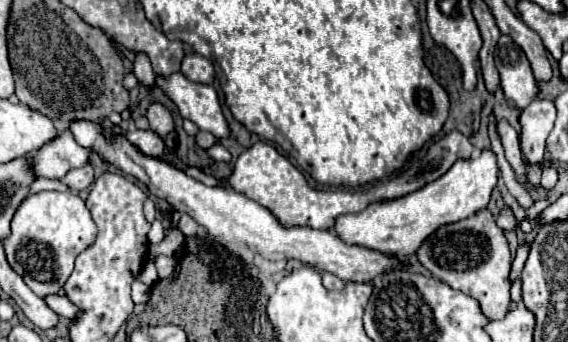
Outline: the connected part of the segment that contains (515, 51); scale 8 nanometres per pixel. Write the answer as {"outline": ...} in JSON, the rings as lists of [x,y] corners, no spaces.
{"outline":[[[500,36],[494,50],[496,70],[500,74],[500,86],[510,108],[526,108],[540,94],[538,80],[532,74],[530,62],[522,48],[510,38]]]}

